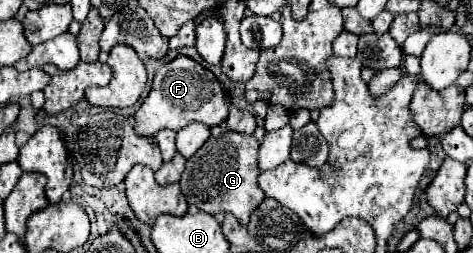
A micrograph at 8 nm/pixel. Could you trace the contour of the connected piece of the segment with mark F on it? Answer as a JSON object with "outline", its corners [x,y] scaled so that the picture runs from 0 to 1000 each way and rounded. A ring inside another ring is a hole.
{"outline":[[[378,217],[332,273],[319,360],[302,399],[302,415],[294,423],[294,439],[285,447],[285,526],[323,542],[340,510],[374,518],[408,478],[455,502],[480,478],[480,455],[484,455],[484,383],[463,312],[416,241]]]}

